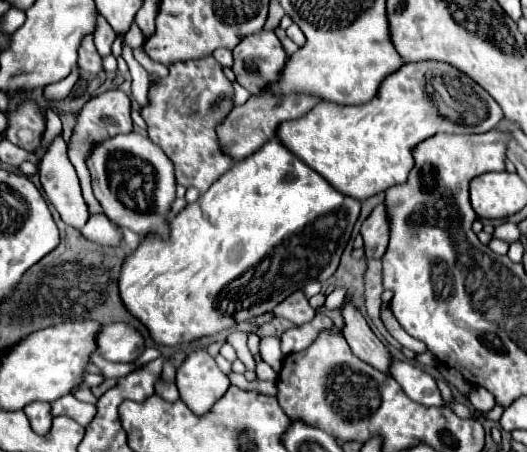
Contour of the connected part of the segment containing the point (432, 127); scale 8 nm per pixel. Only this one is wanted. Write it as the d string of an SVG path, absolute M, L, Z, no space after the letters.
M419 61L419 63L405 63L397 71L393 71L391 77L385 77L377 95L363 105L343 107L333 103L319 103L303 117L283 121L281 127L277 129L277 139L295 157L301 157L305 165L309 165L321 177L325 177L325 181L331 183L331 187L335 187L339 193L363 201L393 185L401 185L407 179L409 169L413 167L411 149L417 143L425 141L427 137L445 131L455 135L485 133L491 131L501 119L503 111L499 103L469 75L461 73L459 69L443 61Z

